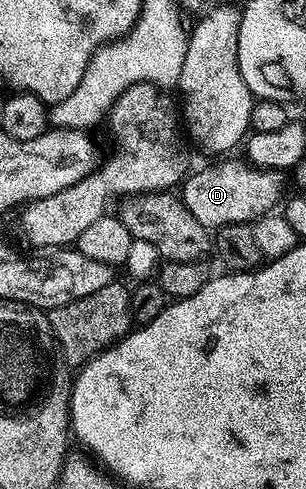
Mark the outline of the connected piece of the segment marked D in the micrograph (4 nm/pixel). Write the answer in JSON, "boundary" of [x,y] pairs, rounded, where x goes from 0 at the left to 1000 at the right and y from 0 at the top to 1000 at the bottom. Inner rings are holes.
{"boundary":[[[735,323],[725,335],[657,344],[605,362],[585,384],[585,403],[670,466],[706,470],[732,458],[807,458],[895,431],[922,415],[918,391],[931,384],[931,360],[915,352],[869,352],[810,333]]]}

